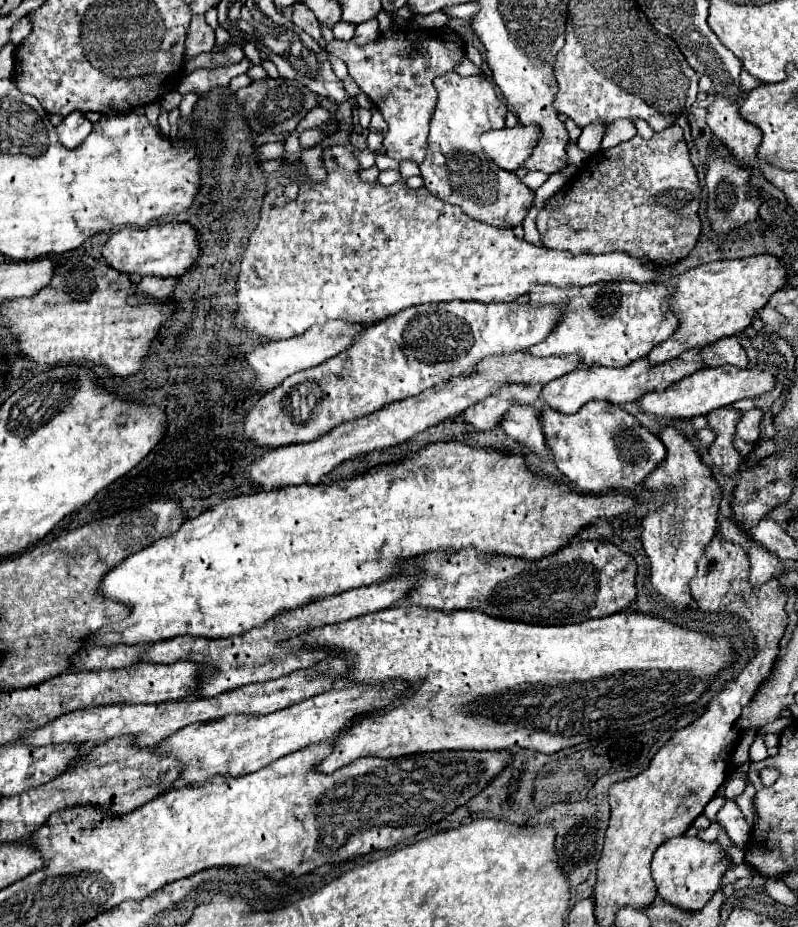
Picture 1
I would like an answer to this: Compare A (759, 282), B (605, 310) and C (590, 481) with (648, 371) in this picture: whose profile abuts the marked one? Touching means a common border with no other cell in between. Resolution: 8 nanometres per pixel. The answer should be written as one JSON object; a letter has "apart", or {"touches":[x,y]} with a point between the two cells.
{"A":{"touches":[669,359]},"B":{"touches":[608,366]},"C":{"touches":[580,408]}}

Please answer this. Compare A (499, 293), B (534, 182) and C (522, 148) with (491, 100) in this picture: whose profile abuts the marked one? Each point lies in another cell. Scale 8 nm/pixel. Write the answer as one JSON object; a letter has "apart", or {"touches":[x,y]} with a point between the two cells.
{"A":{"touches":[463,211]},"B":{"touches":[526,185]},"C":{"touches":[488,155]}}

